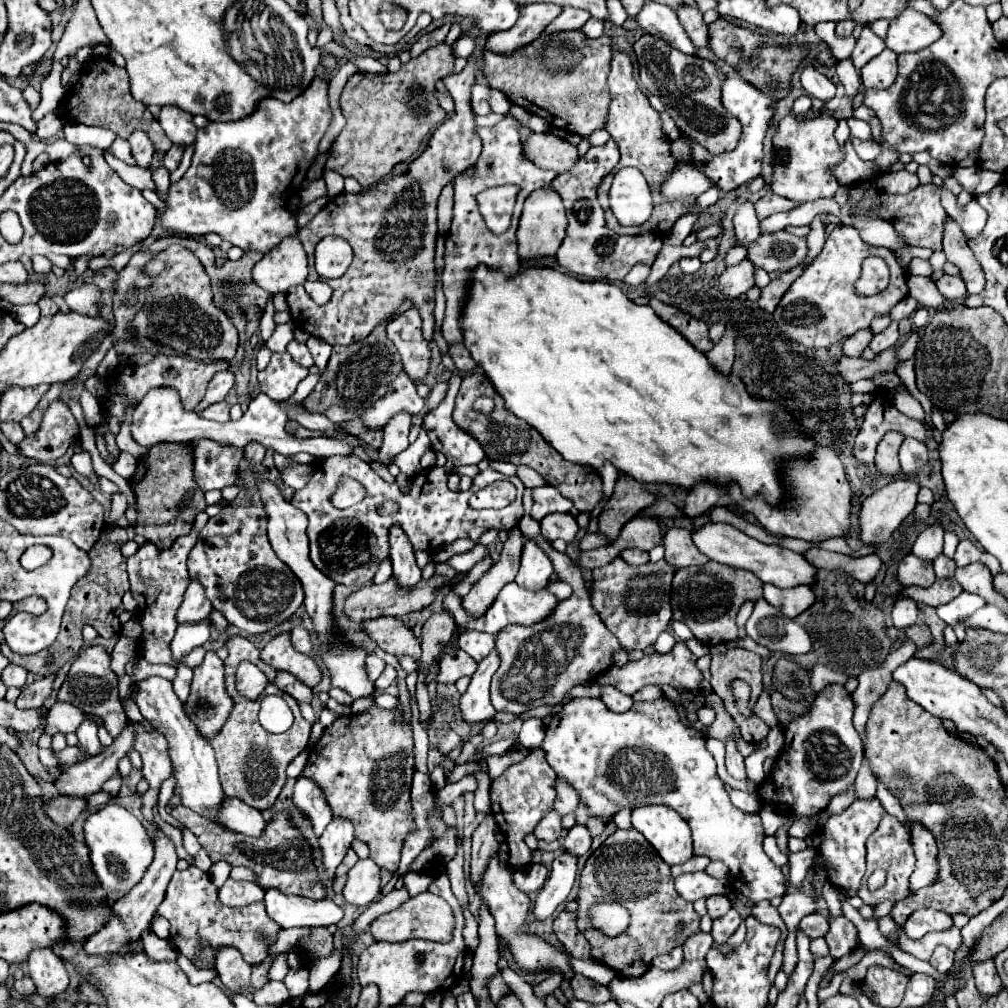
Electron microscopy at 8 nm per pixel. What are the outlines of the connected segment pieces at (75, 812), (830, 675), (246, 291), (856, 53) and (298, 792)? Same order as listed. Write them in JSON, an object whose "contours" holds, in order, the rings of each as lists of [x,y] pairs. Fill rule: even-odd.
{"contours":[[[[59,797],[53,801],[45,801],[43,805],[45,813],[59,825],[71,827],[73,821],[87,811],[87,799],[75,799],[75,797]]],[[[815,665],[811,669],[811,687],[815,691],[821,691],[827,683],[829,685],[831,683],[847,683],[848,678],[847,675],[839,675],[839,673],[835,673],[833,669],[829,669],[825,665]]],[[[175,237],[177,243],[185,245],[189,251],[193,251],[193,255],[201,261],[201,265],[205,267],[207,275],[211,277],[211,283],[213,283],[213,299],[215,299],[215,305],[223,307],[223,311],[245,311],[247,307],[265,307],[267,303],[267,297],[269,293],[263,291],[261,287],[257,287],[251,279],[251,269],[253,265],[263,257],[261,253],[255,253],[255,251],[245,251],[245,255],[239,259],[239,261],[225,261],[225,265],[221,267],[215,267],[215,255],[213,251],[207,247],[207,243],[203,241],[195,241],[191,237]]],[[[863,27],[861,35],[859,35],[859,39],[857,39],[857,45],[855,45],[855,49],[853,49],[853,55],[851,55],[855,67],[861,69],[865,63],[871,61],[871,57],[879,55],[879,53],[883,51],[883,47],[885,47],[883,41],[871,31],[871,27]]],[[[297,779],[293,791],[293,805],[301,815],[309,817],[315,835],[321,837],[331,821],[331,807],[327,807],[323,791],[311,779]]]]}

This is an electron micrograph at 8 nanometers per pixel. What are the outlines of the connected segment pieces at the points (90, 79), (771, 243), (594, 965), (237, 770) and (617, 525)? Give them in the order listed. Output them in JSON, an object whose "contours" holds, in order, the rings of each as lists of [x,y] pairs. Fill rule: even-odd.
{"contours":[[[[93,59],[81,73],[81,91],[67,91],[65,99],[59,105],[59,115],[63,119],[75,121],[75,123],[85,123],[85,125],[95,125],[95,127],[105,127],[117,133],[117,137],[127,139],[133,131],[143,129],[149,139],[153,141],[157,151],[167,151],[171,147],[171,141],[167,141],[165,131],[161,125],[153,119],[153,115],[147,111],[147,107],[139,101],[133,99],[131,89],[129,89],[129,75],[123,67],[113,65],[107,59]]],[[[787,231],[759,235],[759,239],[753,243],[735,243],[735,245],[743,245],[747,249],[747,259],[755,267],[765,269],[767,273],[793,269],[807,255],[805,239],[795,237]]],[[[571,959],[570,964],[576,974],[582,974],[583,976],[590,978],[599,984],[603,984],[604,986],[608,986],[616,976],[613,969],[609,969],[592,959],[587,961]]],[[[231,637],[227,641],[227,651],[229,651],[229,657],[225,659],[225,679],[227,679],[227,691],[233,697],[235,705],[233,705],[233,711],[231,711],[229,721],[225,723],[225,727],[221,729],[221,733],[211,741],[211,747],[215,751],[217,763],[219,763],[219,779],[221,779],[221,785],[223,785],[225,795],[237,797],[237,799],[241,799],[243,803],[251,805],[257,811],[265,811],[265,809],[271,809],[273,807],[273,803],[277,801],[277,797],[279,797],[279,793],[281,793],[281,789],[283,789],[283,785],[287,781],[287,775],[285,775],[287,765],[307,747],[309,733],[311,733],[311,723],[303,719],[297,701],[291,695],[283,693],[281,689],[277,689],[273,685],[275,669],[273,667],[267,667],[259,659],[259,649],[249,639]],[[241,659],[249,659],[251,663],[255,663],[267,675],[269,685],[267,685],[265,693],[273,693],[273,695],[285,697],[285,701],[293,709],[295,723],[283,735],[273,735],[273,733],[265,731],[259,725],[259,719],[257,719],[259,699],[257,701],[247,701],[237,691],[237,687],[235,687],[235,671],[237,671],[237,665],[241,663]]],[[[621,477],[615,487],[615,495],[607,503],[605,511],[597,517],[599,533],[607,537],[609,543],[613,543],[621,531],[621,527],[633,519],[637,513],[651,507],[655,497],[647,491],[643,491],[643,483],[637,483],[629,477]]]]}

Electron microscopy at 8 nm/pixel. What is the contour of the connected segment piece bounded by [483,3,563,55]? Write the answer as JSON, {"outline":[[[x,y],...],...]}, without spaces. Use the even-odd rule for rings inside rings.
{"outline":[[[553,3],[525,5],[521,9],[517,23],[507,31],[499,31],[499,33],[491,35],[487,39],[487,43],[483,45],[483,49],[491,49],[495,53],[509,55],[511,51],[535,41],[541,35],[541,31],[547,27],[547,23],[551,23],[555,17],[559,17],[561,9],[563,7],[553,5]]]}

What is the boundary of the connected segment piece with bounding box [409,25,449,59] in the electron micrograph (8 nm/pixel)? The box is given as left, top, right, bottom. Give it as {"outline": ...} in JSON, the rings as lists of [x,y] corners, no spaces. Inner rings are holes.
{"outline":[[[443,25],[443,27],[435,29],[435,31],[431,31],[431,33],[421,35],[421,37],[419,37],[419,41],[417,41],[417,43],[411,47],[411,51],[409,51],[409,53],[411,53],[411,57],[415,59],[415,57],[419,57],[423,51],[427,51],[429,47],[443,43],[443,41],[445,41],[447,31],[449,31],[449,25]]]}

